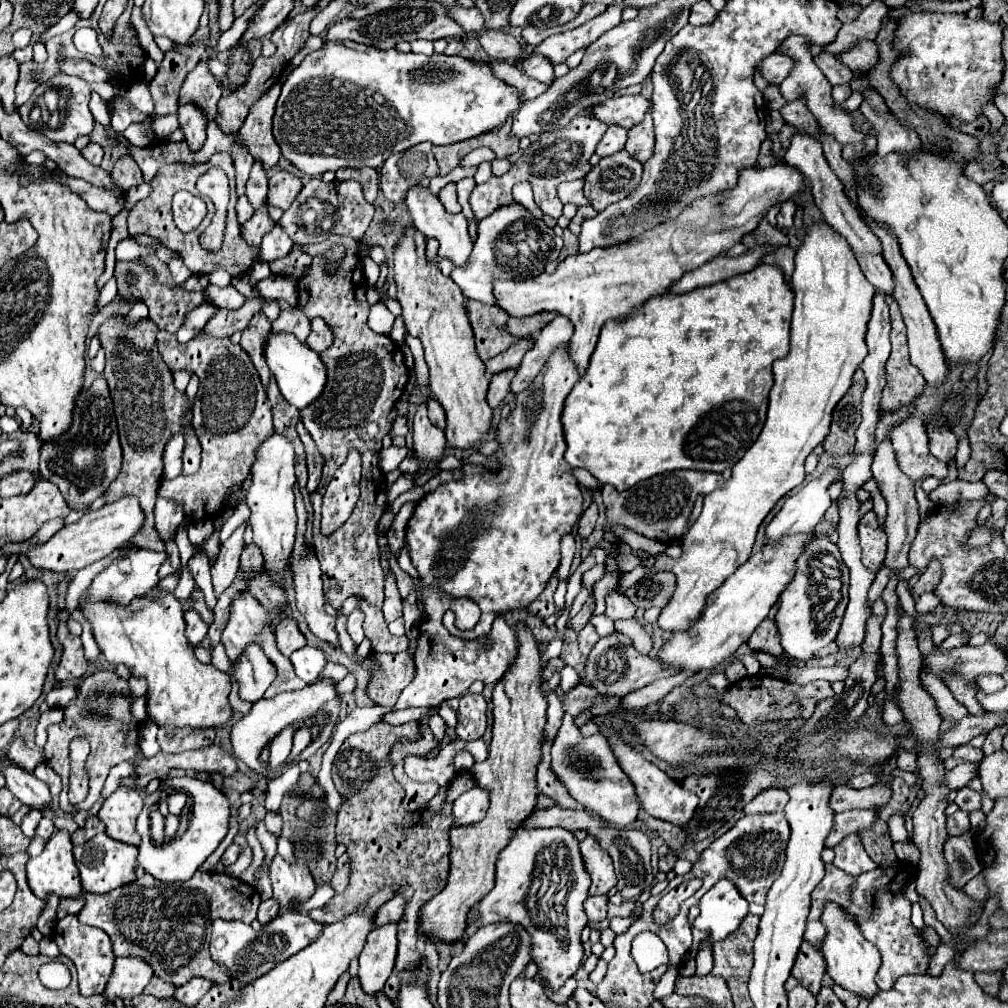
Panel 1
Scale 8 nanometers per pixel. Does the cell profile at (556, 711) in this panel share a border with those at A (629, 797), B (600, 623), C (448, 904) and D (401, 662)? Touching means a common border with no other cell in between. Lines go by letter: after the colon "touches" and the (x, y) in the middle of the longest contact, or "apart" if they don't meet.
A: touches (559, 727)
B: apart
C: touches (545, 721)
D: apart

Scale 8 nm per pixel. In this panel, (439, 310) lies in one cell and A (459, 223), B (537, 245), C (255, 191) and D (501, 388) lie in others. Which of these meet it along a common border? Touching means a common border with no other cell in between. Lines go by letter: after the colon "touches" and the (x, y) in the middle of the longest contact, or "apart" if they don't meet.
A: touches (421, 231)
B: touches (458, 286)
C: apart
D: touches (486, 395)

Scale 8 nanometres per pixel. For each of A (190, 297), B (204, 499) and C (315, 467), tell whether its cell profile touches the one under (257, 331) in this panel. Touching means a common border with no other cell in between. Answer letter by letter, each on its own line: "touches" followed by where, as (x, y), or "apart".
A: apart
B: touches (253, 365)
C: apart

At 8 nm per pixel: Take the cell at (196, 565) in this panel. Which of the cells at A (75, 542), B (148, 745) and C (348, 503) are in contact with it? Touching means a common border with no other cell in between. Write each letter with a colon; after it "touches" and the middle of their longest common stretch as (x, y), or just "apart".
A: apart
B: apart
C: apart

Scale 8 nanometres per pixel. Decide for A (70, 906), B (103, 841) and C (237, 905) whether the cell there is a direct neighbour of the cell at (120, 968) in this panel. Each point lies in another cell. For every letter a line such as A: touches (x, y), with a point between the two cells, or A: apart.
A: apart
B: apart
C: touches (140, 959)

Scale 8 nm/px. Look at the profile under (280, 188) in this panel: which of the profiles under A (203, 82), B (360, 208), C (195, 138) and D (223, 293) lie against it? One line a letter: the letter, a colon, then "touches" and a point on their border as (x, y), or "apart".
A: apart
B: touches (294, 198)
C: apart
D: apart

